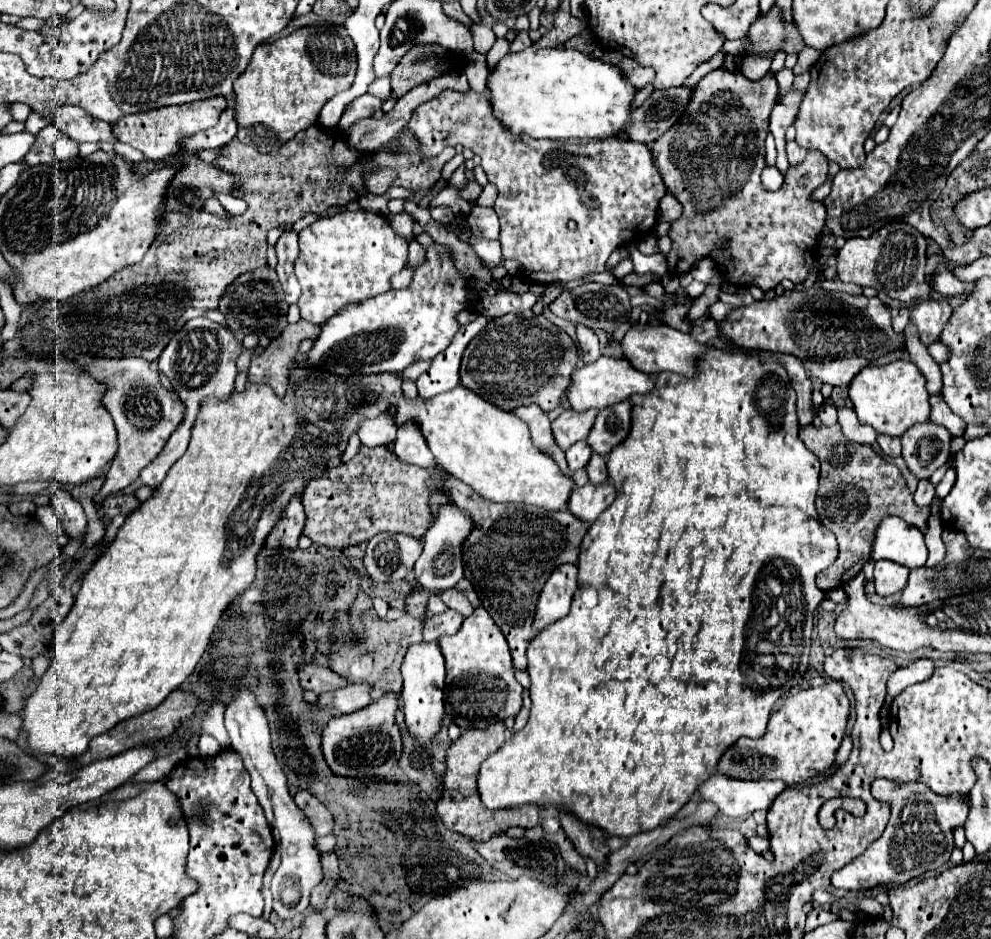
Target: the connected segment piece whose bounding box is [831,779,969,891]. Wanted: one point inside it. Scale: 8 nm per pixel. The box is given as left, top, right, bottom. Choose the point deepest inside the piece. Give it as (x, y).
(919, 837)

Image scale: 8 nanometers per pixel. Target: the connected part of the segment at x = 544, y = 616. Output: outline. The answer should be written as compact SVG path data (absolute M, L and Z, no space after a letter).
M561 565L547 579L535 613L535 629L543 631L557 619L565 617L571 607L571 599L577 591L577 567Z

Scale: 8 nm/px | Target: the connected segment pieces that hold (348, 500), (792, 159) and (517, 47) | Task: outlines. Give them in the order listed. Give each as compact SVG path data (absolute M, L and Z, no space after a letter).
M361 445L351 461L327 469L303 491L301 499L307 513L303 533L331 549L369 541L381 531L423 537L433 521L425 481L425 469L401 463L387 447Z
M791 141L787 147L785 147L785 151L787 151L787 159L789 159L789 165L799 165L803 159L805 159L805 149L803 147L799 147L795 141Z
M519 31L511 43L511 51L523 51L527 47L531 47L531 39L529 39L529 33L527 31Z

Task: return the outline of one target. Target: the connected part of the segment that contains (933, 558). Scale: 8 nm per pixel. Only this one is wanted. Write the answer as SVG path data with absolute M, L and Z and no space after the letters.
M929 517L927 523L927 531L925 531L925 543L929 549L929 559L925 565L937 565L943 557L945 557L945 545L941 541L941 533L943 533L943 525L939 517Z

